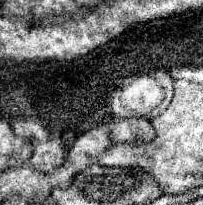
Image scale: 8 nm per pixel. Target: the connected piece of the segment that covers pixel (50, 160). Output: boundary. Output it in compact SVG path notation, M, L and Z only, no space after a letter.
M49 140L47 144L33 144L33 156L29 158L27 166L41 172L53 172L55 166L61 166L63 154L65 152L59 140Z

